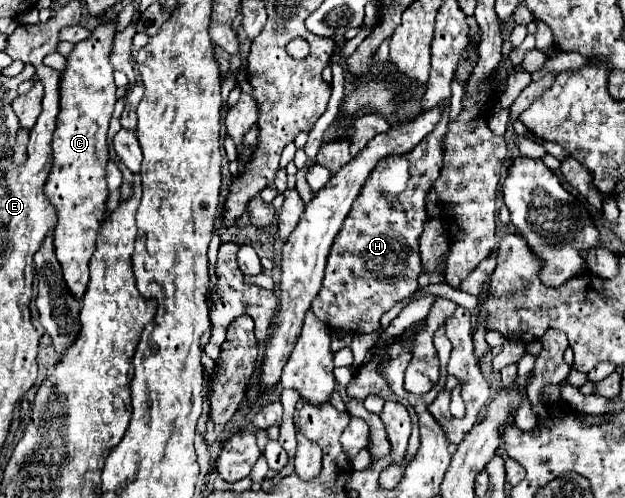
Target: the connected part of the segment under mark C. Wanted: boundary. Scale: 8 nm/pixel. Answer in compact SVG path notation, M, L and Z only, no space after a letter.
M117 19L97 25L91 31L91 37L85 41L75 43L73 51L67 55L65 69L61 71L61 103L57 115L57 129L53 133L53 165L49 177L45 181L45 197L57 211L57 225L55 225L55 253L61 263L67 287L73 295L81 297L89 283L89 261L95 253L97 235L101 223L105 219L105 201L107 201L107 183L105 183L105 163L110 160L107 153L107 129L109 119L115 105L115 83L113 83L113 65L109 61L113 53L113 39L117 33Z

